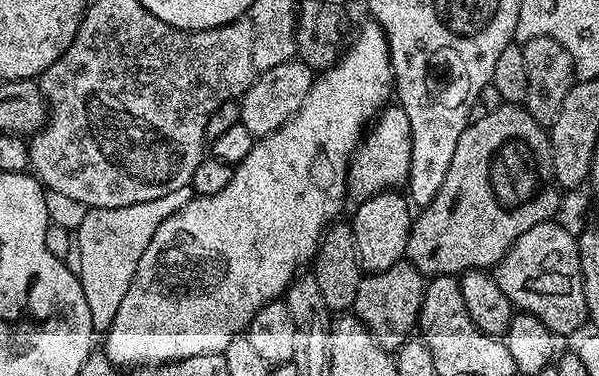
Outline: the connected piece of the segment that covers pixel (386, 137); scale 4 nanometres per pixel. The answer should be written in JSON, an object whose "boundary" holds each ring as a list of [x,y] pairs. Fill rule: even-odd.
{"boundary":[[[400,105],[386,106],[368,128],[361,146],[353,152],[353,160],[349,163],[348,198],[359,204],[384,191],[404,188],[409,182],[411,143],[411,121],[407,121],[407,113],[403,113]]]}

